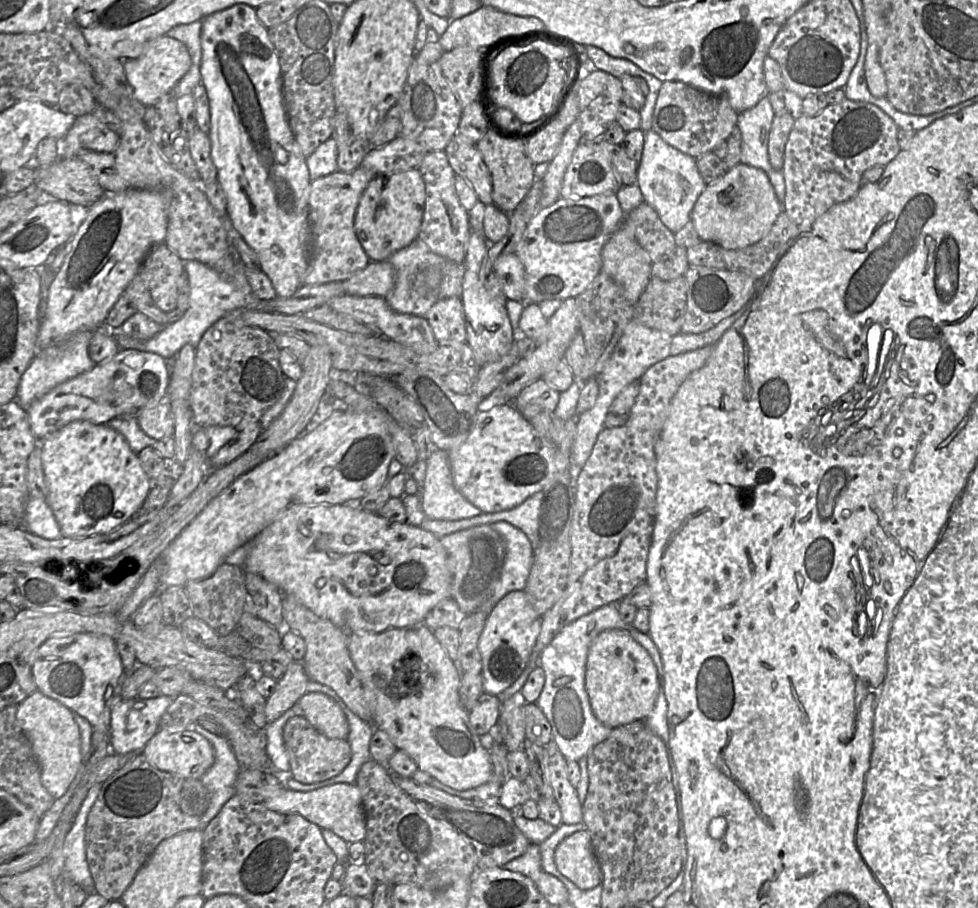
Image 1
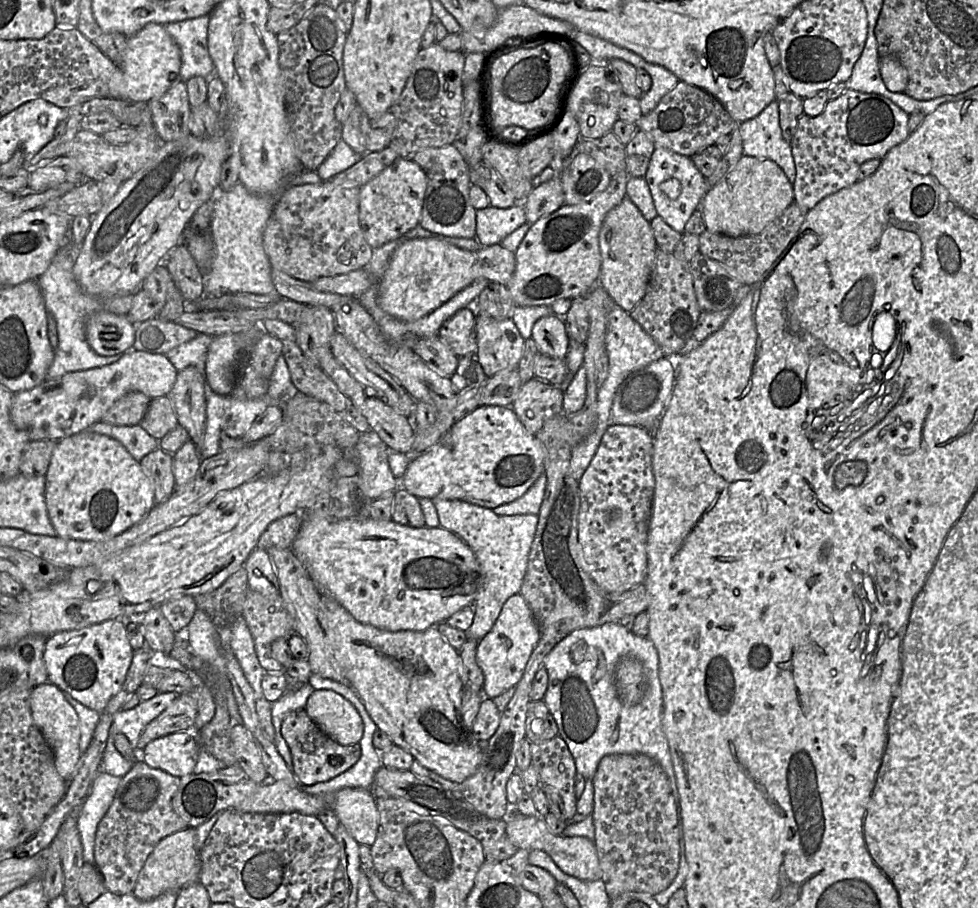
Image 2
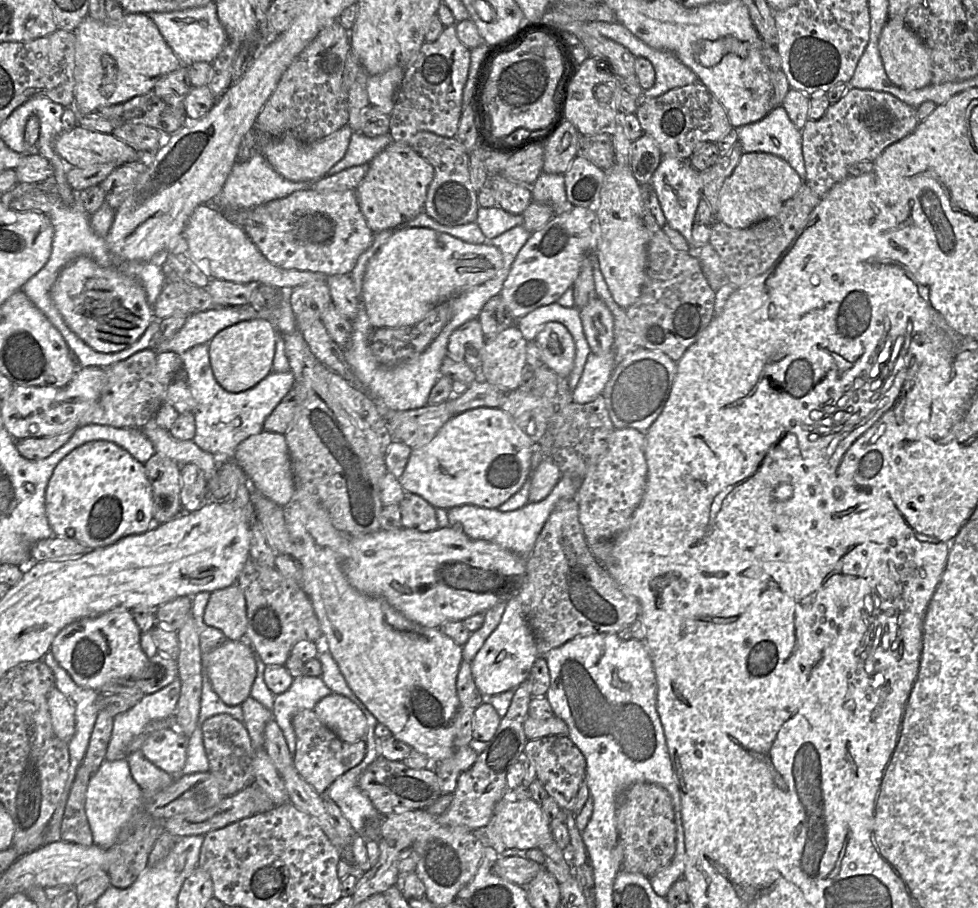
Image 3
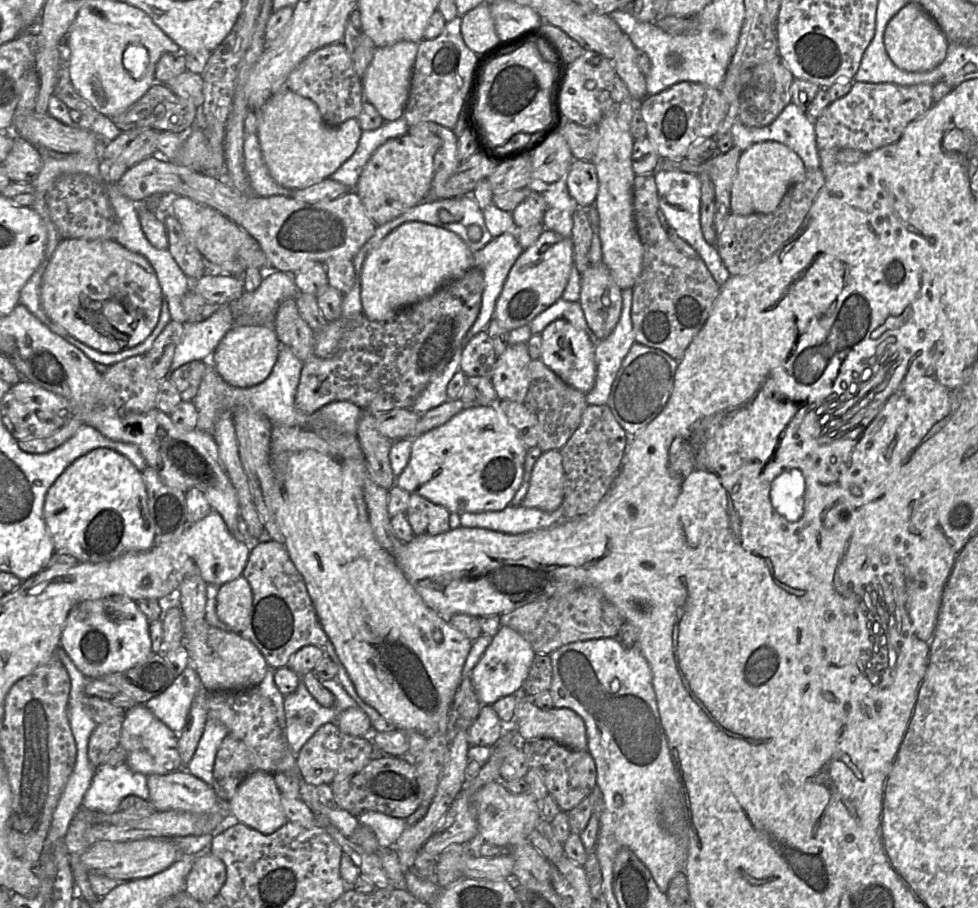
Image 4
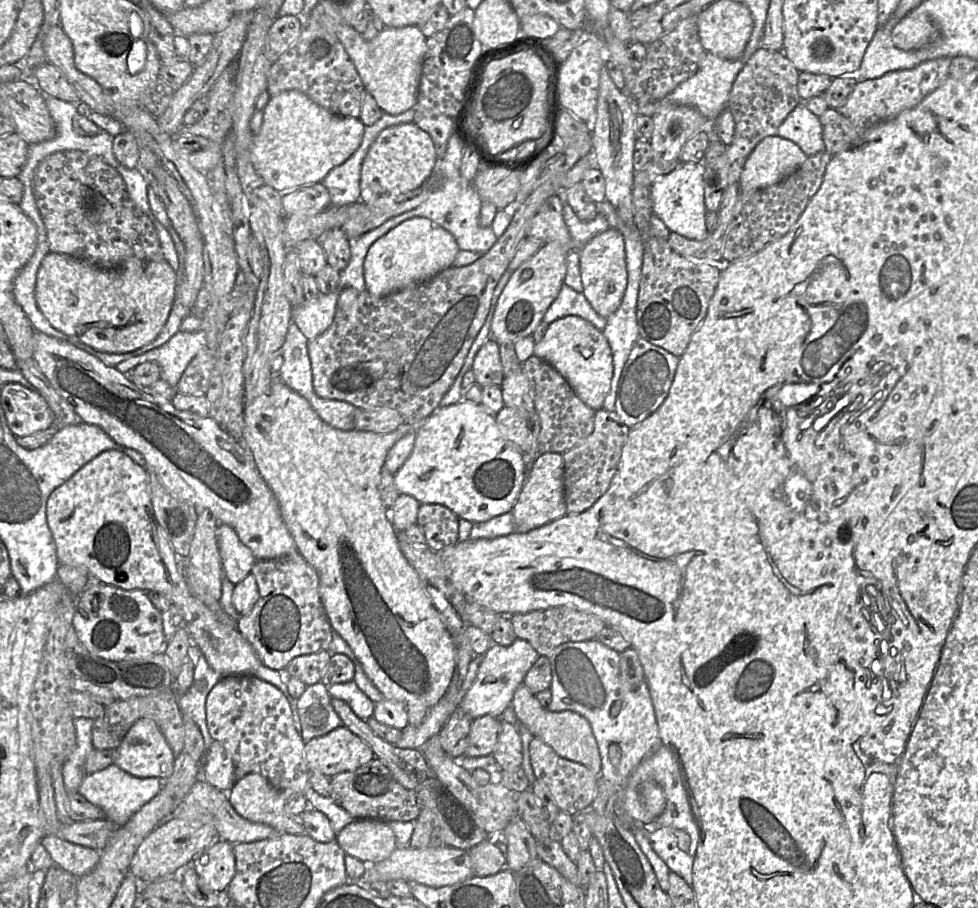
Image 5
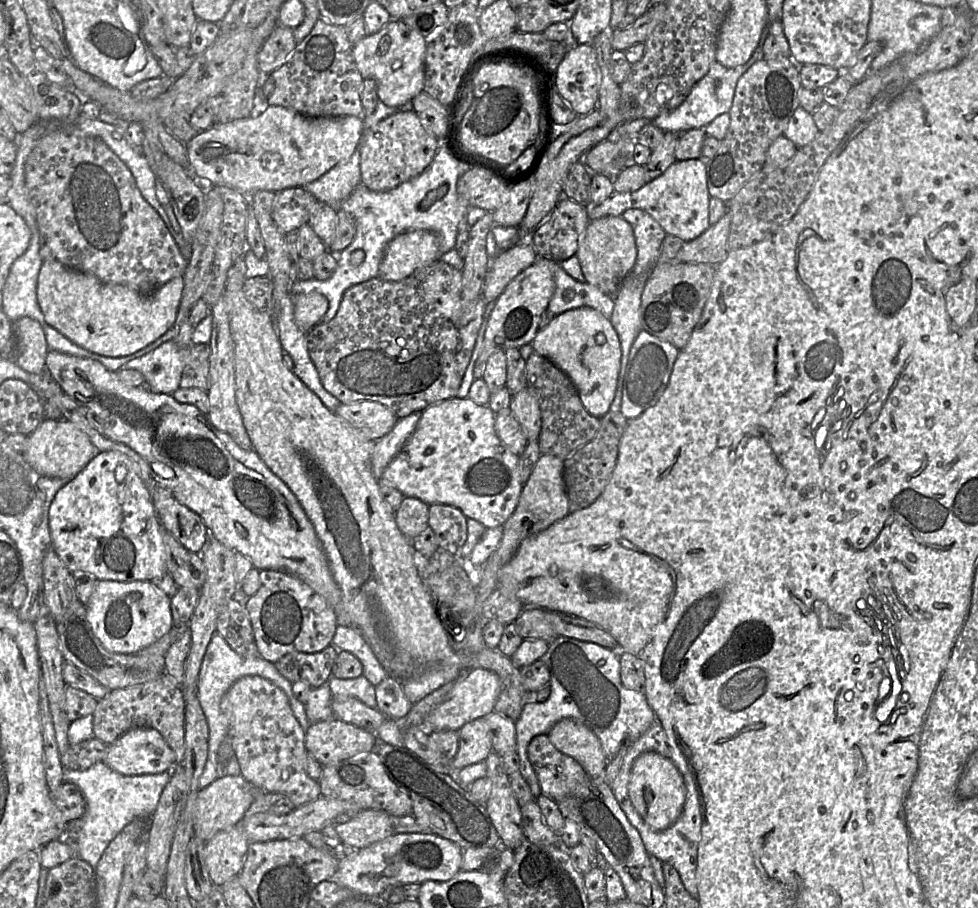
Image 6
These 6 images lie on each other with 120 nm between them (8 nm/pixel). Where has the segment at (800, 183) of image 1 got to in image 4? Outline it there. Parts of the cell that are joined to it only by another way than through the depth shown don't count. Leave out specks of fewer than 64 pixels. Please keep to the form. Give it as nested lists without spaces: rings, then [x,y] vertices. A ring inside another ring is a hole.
[[[853,82],[845,96],[831,102],[814,120],[820,158],[819,168],[824,176],[827,177],[833,173],[837,163],[836,154],[841,149],[858,150],[866,154],[896,142],[910,122],[925,115],[932,107],[933,86]]]

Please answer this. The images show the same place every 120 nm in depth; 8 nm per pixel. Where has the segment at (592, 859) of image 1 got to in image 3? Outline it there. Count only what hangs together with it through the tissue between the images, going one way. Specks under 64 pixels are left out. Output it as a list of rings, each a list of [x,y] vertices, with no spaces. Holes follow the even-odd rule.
[[[507,796],[495,806],[490,823],[485,827],[486,839],[489,845],[495,848],[499,855],[506,849],[519,849],[528,851],[537,849],[542,844],[553,840],[550,823],[535,800],[517,801]]]

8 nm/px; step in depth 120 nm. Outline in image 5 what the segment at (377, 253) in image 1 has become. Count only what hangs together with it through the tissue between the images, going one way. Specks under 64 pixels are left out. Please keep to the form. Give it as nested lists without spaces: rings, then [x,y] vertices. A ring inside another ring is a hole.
[[[413,122],[385,128],[369,147],[363,160],[359,202],[382,206],[394,201],[398,196],[421,186],[432,174],[436,163],[437,155],[430,135]]]

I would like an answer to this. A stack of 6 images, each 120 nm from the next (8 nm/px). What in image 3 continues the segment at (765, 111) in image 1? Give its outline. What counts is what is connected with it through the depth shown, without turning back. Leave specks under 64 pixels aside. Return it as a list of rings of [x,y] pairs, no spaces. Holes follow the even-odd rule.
[[[783,106],[775,107],[758,121],[735,129],[743,152],[776,155],[788,162],[802,181],[805,181],[802,132],[790,120]]]

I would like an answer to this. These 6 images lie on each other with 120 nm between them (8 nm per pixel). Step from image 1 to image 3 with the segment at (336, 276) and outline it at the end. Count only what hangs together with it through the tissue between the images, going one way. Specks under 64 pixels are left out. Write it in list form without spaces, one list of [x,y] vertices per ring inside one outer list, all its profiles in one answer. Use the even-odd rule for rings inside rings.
[[[300,190],[253,208],[220,209],[228,220],[240,226],[259,251],[285,270],[350,274],[358,258],[372,244],[374,233],[358,204],[356,190],[318,193]]]

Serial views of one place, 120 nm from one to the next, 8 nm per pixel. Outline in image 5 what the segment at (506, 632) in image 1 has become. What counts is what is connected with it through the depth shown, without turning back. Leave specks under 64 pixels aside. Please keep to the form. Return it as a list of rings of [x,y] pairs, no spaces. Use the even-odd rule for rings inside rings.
[[[516,638],[508,646],[492,644],[482,655],[476,678],[472,686],[463,695],[459,707],[473,719],[483,715],[499,718],[502,712],[511,705],[516,689],[523,684],[526,673],[539,656],[529,642],[519,638]]]

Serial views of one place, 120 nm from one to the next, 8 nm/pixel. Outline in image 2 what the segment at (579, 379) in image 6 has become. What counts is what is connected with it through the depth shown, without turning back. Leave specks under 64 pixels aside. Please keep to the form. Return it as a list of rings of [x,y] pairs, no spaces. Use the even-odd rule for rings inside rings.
[[[548,315],[538,319],[533,325],[531,339],[535,341],[539,353],[552,358],[566,358],[569,337],[563,320],[557,316]]]

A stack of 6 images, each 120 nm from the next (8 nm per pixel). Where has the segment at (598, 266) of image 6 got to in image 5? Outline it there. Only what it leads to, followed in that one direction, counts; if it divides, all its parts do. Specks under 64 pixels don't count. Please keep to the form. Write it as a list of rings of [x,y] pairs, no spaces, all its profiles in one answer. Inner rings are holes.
[[[615,228],[600,233],[579,250],[579,257],[583,294],[600,316],[608,318],[620,306],[627,286],[625,240],[622,233]]]

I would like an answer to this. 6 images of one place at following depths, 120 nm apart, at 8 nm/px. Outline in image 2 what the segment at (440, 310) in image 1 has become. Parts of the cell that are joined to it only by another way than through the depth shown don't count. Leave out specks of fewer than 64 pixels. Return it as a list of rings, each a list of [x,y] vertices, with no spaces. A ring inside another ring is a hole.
[[[465,307],[447,319],[439,329],[439,338],[457,357],[477,353],[475,317],[475,310]]]

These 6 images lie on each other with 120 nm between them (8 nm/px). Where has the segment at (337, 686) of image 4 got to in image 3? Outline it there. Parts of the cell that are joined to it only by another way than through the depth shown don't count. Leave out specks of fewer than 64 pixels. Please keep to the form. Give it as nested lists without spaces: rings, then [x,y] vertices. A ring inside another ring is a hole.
[[[301,676],[293,680],[286,692],[275,696],[272,709],[273,720],[280,727],[293,760],[296,752],[293,716],[301,710],[313,710],[322,698],[330,694],[332,691],[321,677]]]

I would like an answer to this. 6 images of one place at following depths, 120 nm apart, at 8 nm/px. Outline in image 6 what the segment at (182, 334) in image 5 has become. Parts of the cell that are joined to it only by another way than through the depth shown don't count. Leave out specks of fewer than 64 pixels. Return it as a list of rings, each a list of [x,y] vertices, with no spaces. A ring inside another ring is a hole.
[[[169,340],[153,351],[127,362],[122,369],[140,371],[150,391],[172,395],[180,388],[182,373],[190,354],[191,347],[181,348],[174,340]]]

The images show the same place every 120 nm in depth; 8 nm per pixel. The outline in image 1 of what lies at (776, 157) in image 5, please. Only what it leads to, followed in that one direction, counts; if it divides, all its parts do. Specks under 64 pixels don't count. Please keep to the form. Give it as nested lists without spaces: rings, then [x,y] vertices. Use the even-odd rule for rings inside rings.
[[[739,163],[718,180],[706,185],[692,210],[691,221],[702,241],[737,250],[763,239],[782,211],[783,205],[768,175],[759,168]]]

